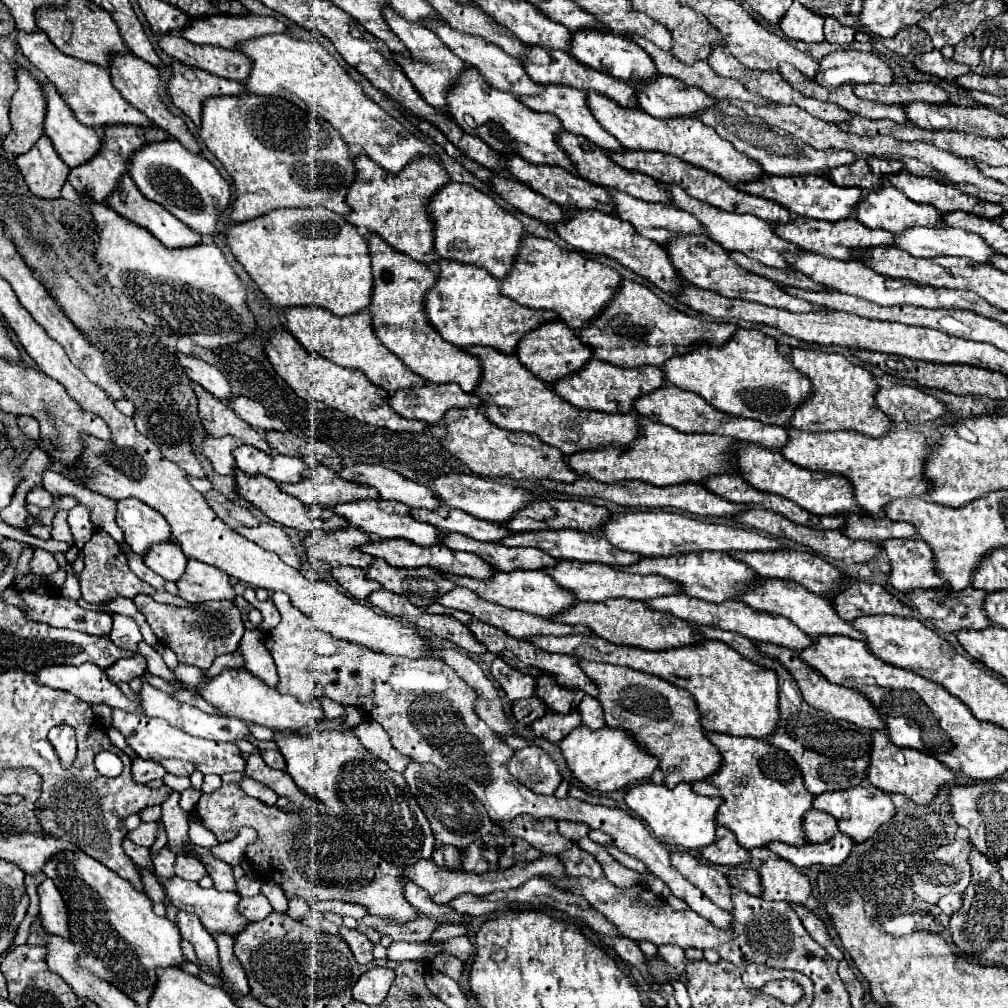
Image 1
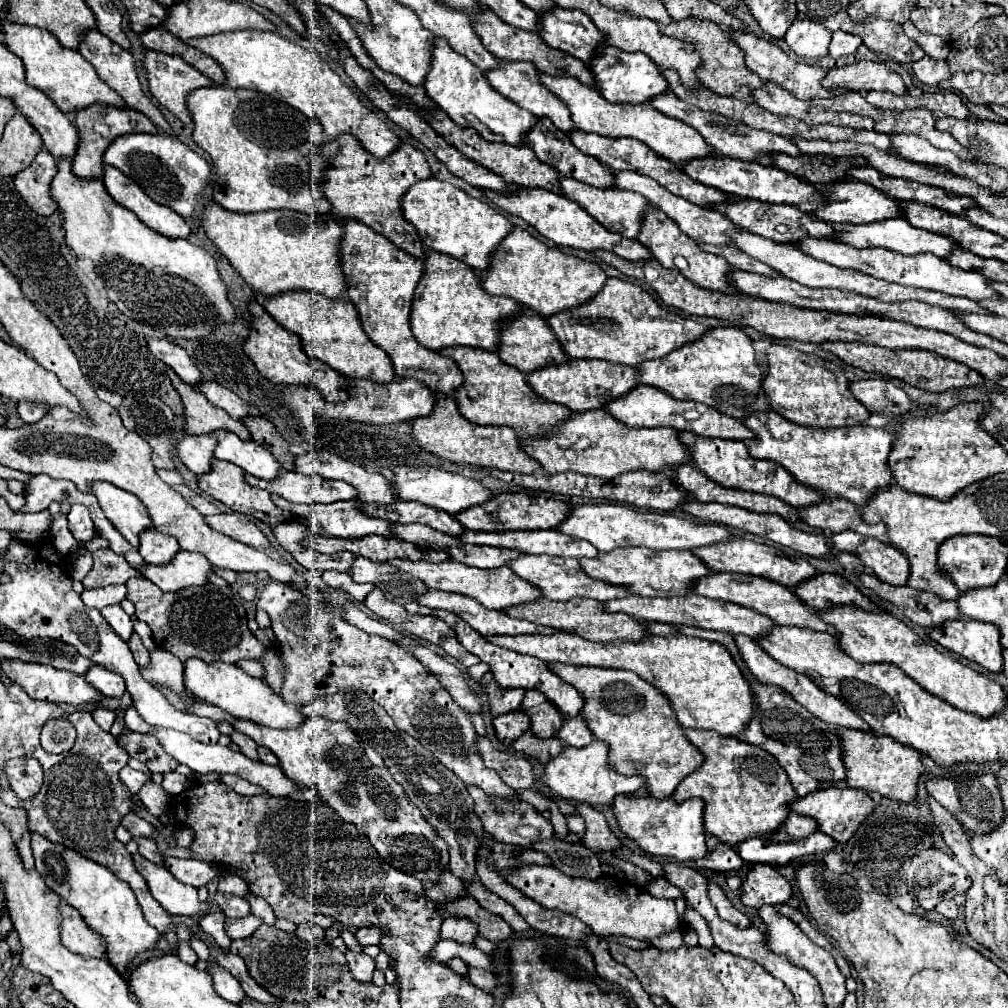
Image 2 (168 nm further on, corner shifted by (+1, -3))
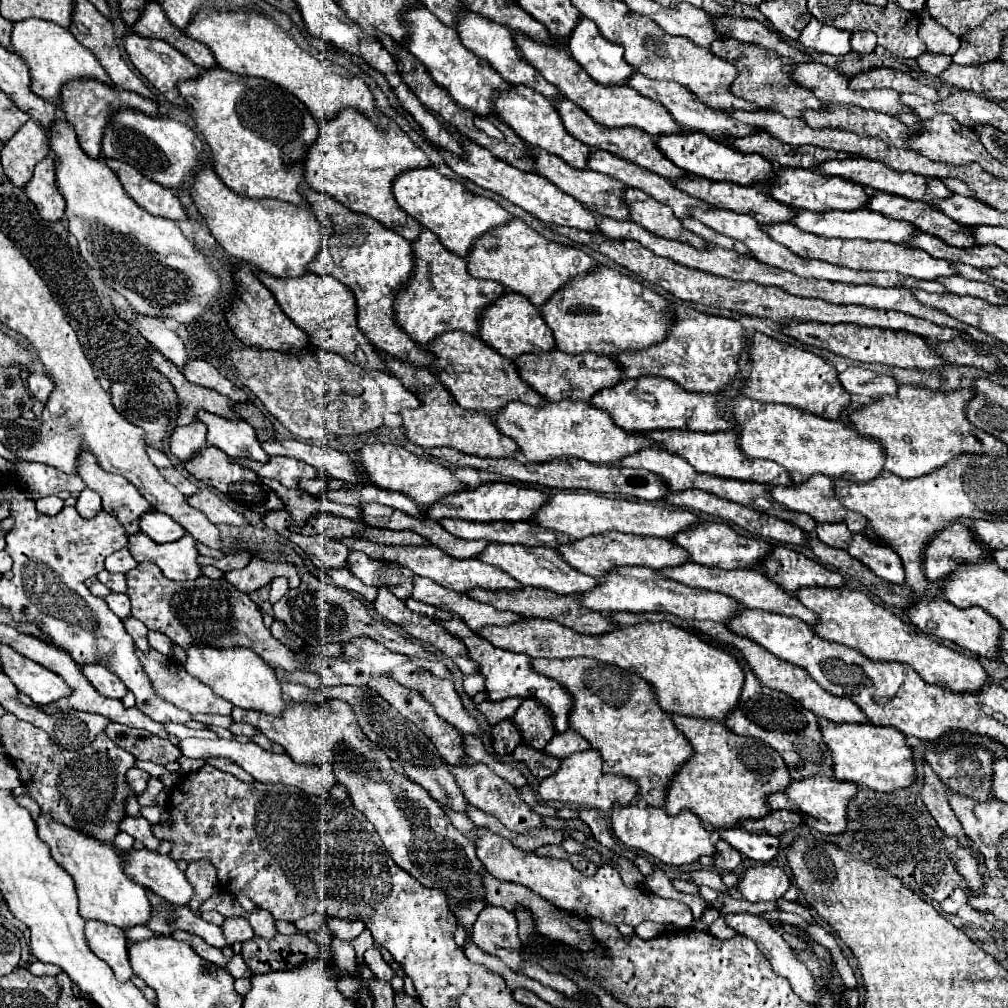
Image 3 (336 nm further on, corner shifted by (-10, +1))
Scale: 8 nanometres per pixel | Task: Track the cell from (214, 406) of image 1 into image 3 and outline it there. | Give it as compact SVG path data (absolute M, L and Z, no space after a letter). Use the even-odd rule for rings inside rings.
M152 351L150 353L152 359L152 367L158 369L162 375L166 375L170 379L170 383L174 385L178 399L180 399L180 415L178 415L178 425L190 425L192 421L198 419L198 411L208 411L214 415L220 415L224 419L238 419L234 413L234 407L230 405L230 401L206 387L194 385L190 383L182 371L172 365L162 353Z

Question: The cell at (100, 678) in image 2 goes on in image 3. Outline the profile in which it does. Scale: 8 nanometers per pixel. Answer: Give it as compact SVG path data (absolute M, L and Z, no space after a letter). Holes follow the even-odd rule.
M84 665L82 673L96 687L96 691L104 697L122 699L128 693L128 687L116 675L112 675L104 665Z

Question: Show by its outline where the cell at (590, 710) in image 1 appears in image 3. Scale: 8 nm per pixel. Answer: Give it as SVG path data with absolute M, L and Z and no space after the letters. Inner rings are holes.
M568 729L564 733L556 733L556 737L552 737L552 741L546 745L546 753L548 755L554 755L554 757L568 757L572 753L578 753L578 751L588 751L590 749L590 743L580 737L580 733L576 733L574 729Z

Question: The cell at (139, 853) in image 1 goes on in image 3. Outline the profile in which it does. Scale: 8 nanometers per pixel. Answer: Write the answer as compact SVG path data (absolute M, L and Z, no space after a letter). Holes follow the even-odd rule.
M130 849L124 857L124 869L136 883L152 889L172 905L184 907L194 897L194 887L168 855L148 849Z

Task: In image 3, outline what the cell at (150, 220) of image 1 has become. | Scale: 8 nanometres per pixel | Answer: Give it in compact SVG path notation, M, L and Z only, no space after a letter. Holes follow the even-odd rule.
M104 159L104 161L110 169L114 169L114 173L118 175L118 179L120 179L122 187L126 189L126 193L142 209L146 209L152 215L166 217L166 219L172 219L172 221L188 219L186 209L182 207L180 199L170 189L150 181L138 169L134 169L132 165L126 165L126 163L116 161L116 159Z

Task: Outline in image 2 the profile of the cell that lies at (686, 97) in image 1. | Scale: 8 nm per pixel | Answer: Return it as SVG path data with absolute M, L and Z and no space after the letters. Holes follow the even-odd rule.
M603 45L597 49L597 55L589 61L587 67L595 77L597 89L609 103L643 105L649 103L657 93L663 93L667 89L665 77L659 73L653 61L649 61L649 57L645 57L643 53L625 53L617 47Z

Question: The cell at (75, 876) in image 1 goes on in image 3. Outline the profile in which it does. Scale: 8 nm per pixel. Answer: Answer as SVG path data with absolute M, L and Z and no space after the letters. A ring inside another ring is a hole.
M40 815L36 825L38 837L50 847L52 859L74 879L82 917L94 917L104 923L114 923L120 929L146 925L152 915L152 905L146 897L146 891L124 873L122 859L114 853L112 847L84 833L68 829L62 823L52 821L48 815Z

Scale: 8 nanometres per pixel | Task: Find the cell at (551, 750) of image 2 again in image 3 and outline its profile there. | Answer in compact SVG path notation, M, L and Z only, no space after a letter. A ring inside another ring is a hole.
M520 743L518 749L512 755L514 755L514 759L524 761L538 779L544 779L544 777L556 773L556 769L562 763L562 759L556 759L556 757L544 753L544 751L538 751L538 749L534 749L526 743Z

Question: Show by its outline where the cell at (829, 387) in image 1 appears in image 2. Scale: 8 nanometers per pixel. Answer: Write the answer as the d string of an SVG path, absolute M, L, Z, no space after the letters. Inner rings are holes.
M771 343L767 349L767 373L761 387L773 411L803 427L849 427L869 417L869 411L849 395L849 381L841 367L787 345Z

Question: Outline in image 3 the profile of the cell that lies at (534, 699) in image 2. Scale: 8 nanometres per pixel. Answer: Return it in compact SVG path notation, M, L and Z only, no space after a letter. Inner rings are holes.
M522 701L512 721L520 729L522 741L534 749L544 749L556 733L552 729L552 717L548 717L548 709L544 709L544 705L538 701Z

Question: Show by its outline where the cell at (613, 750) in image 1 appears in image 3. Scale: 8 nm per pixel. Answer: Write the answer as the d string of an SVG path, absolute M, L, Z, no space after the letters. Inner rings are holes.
M588 749L588 751L566 757L554 775L542 779L538 787L538 795L544 801L562 801L562 803L578 805L578 807L594 807L600 811L608 811L612 809L614 801L620 803L622 807L630 805L638 793L636 793L636 785L632 785L632 781L628 781L626 777L602 773L600 753L596 753L596 749Z

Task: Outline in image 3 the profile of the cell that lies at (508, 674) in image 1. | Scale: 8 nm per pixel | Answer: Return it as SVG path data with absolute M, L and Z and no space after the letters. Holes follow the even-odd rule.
M514 697L512 701L482 701L478 705L478 709L488 717L488 721L492 725L496 725L502 719L510 719L512 713L516 713L516 709L520 707L524 699L522 697Z

